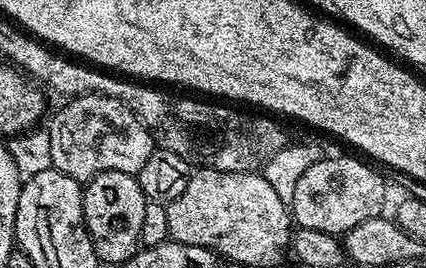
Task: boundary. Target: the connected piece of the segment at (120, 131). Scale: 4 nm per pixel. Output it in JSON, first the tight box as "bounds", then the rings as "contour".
{"bounds":[48,94,156,182],"contour":[[[88,94],[67,99],[63,104],[66,105],[48,124],[48,131],[52,142],[52,167],[68,174],[68,178],[85,182],[108,170],[137,176],[144,162],[148,162],[154,153],[156,145],[149,130],[136,114],[132,114],[132,110],[128,110],[128,106],[124,106],[124,102],[100,94]]]}

